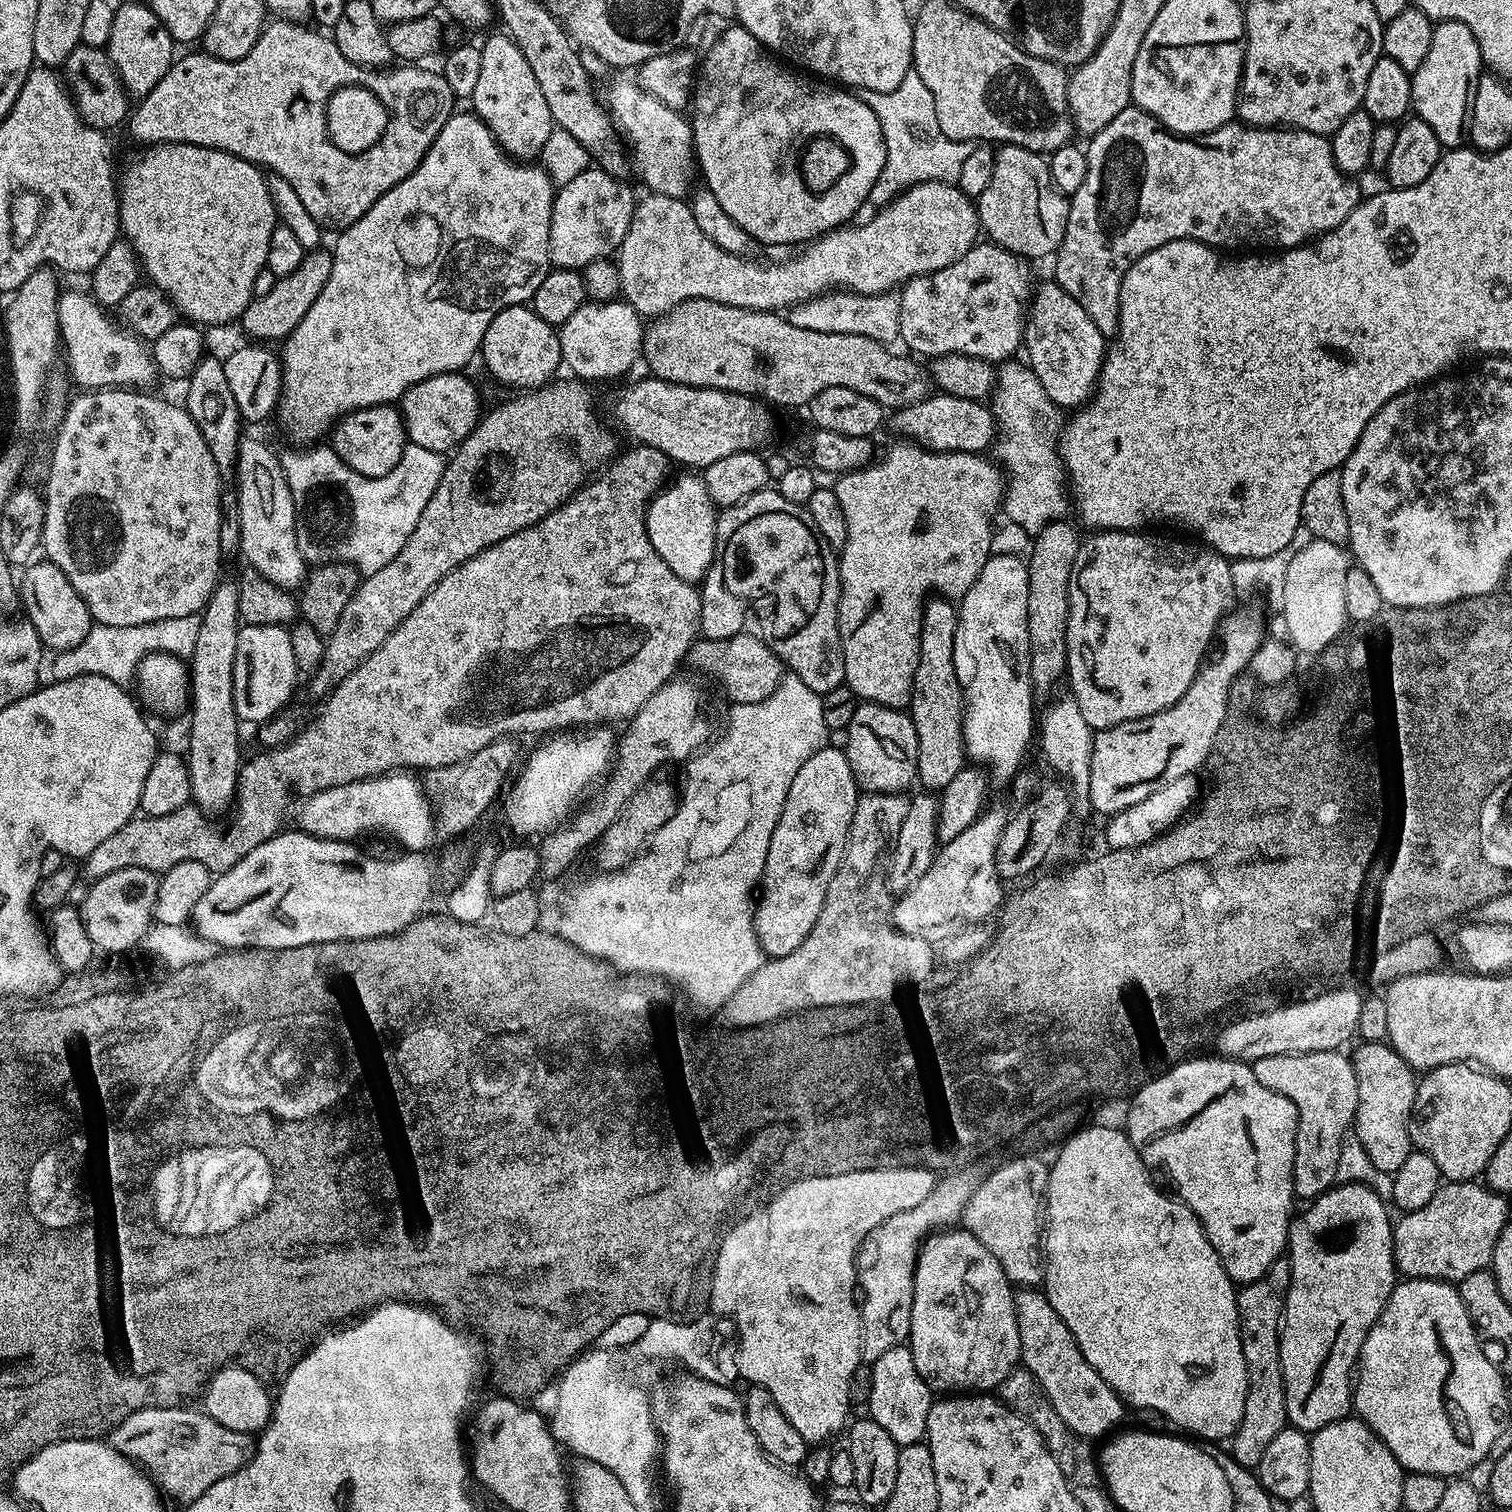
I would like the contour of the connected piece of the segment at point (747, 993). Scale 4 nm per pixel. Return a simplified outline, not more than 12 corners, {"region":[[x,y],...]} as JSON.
{"region":[[909,797],[856,802],[802,946],[725,1002],[729,1029],[888,1002],[932,972],[892,921]]}

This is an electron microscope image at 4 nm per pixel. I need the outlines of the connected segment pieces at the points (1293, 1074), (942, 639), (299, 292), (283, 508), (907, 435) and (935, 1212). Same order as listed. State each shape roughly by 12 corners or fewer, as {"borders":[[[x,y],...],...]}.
{"borders":[[[1343,1051],[1251,1061],[1296,1107],[1293,1193],[1337,1183],[1358,1082]],[[925,603],[910,715],[919,783],[943,790],[966,766],[960,621]],[[305,251],[294,274],[255,297],[239,327],[287,340],[330,278],[332,253]],[[241,439],[234,491],[240,552],[296,590],[306,563],[281,457]],[[932,394],[891,413],[931,452],[982,454],[998,435],[987,403]],[[937,1179],[914,1210],[886,1218],[858,1276],[860,1354],[907,1341],[928,1235],[955,1225],[976,1188]]]}

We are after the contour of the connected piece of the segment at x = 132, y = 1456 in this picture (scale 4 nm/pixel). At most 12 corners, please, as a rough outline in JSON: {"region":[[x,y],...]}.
{"region":[[140,1408],[110,1443],[193,1504],[252,1458],[207,1412]]}

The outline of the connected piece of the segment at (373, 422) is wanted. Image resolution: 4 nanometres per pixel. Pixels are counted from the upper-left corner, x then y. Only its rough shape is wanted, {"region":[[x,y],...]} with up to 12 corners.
{"region":[[400,409],[340,417],[330,447],[358,474],[382,478],[409,439]]}

